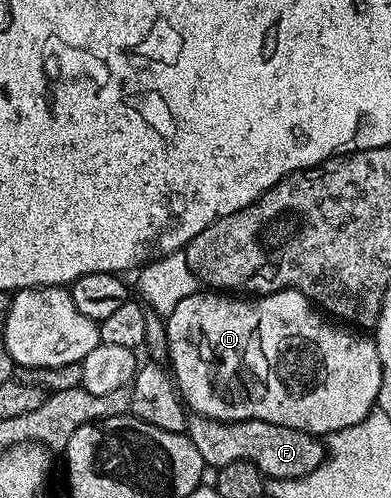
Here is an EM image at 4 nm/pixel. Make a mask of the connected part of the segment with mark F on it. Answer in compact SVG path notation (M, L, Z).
M195 416L189 424L189 435L197 454L201 454L208 469L218 470L231 462L245 462L257 468L265 478L273 480L299 480L308 476L325 459L325 444L310 432L293 430L260 420L206 420Z

